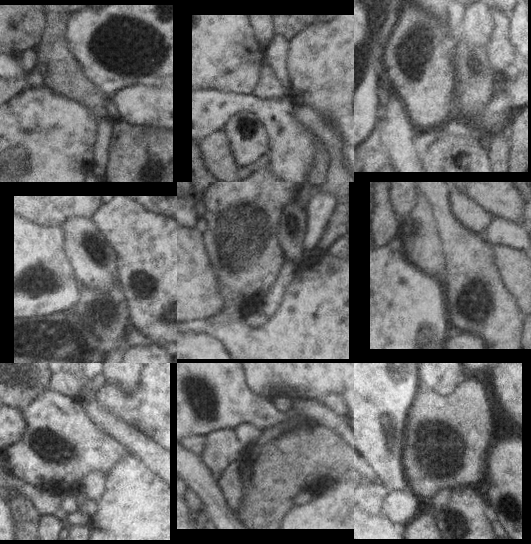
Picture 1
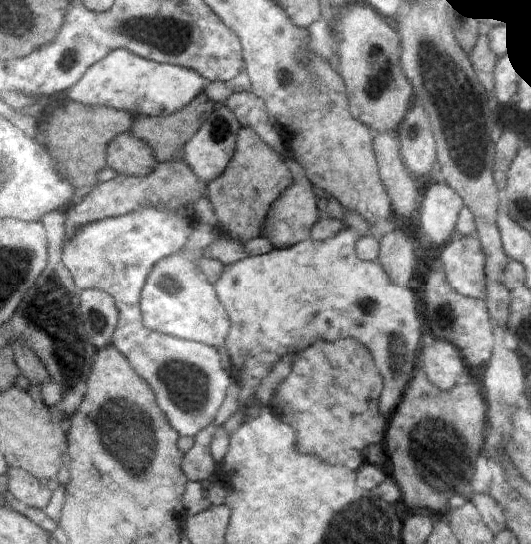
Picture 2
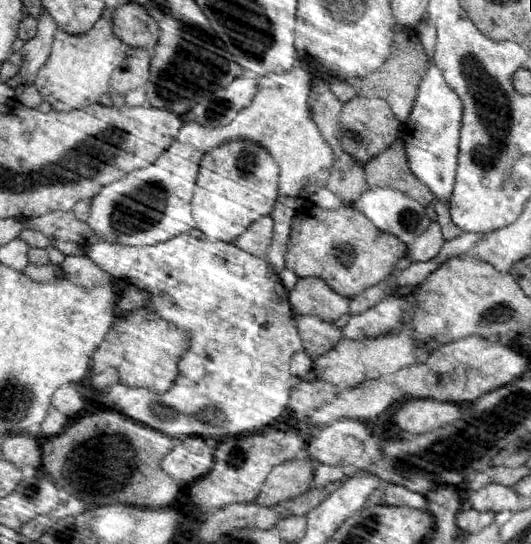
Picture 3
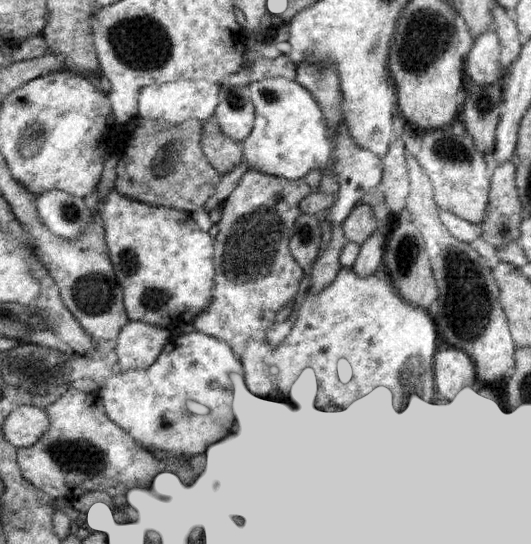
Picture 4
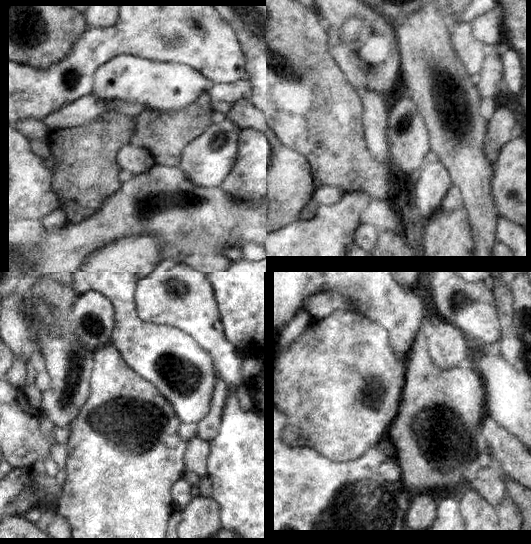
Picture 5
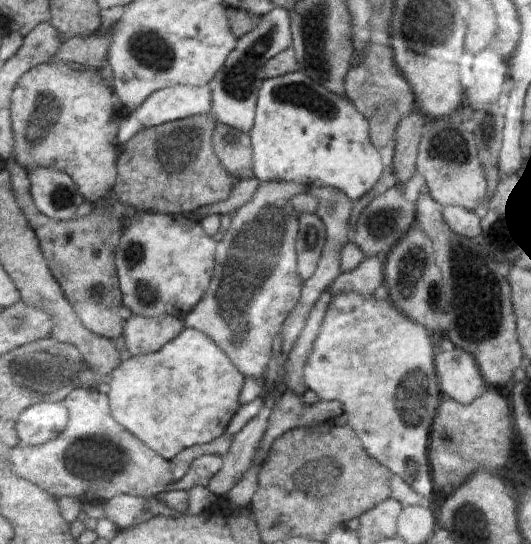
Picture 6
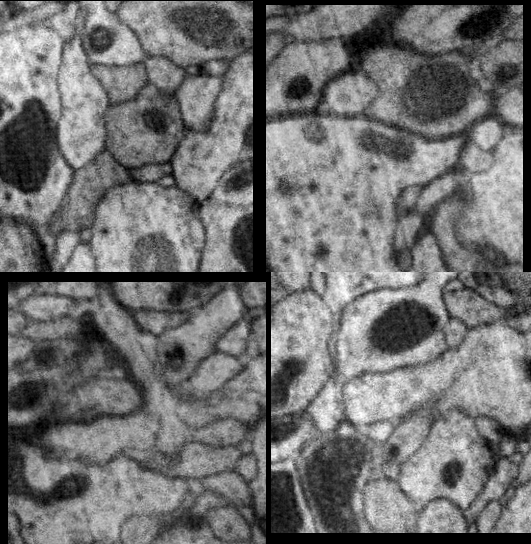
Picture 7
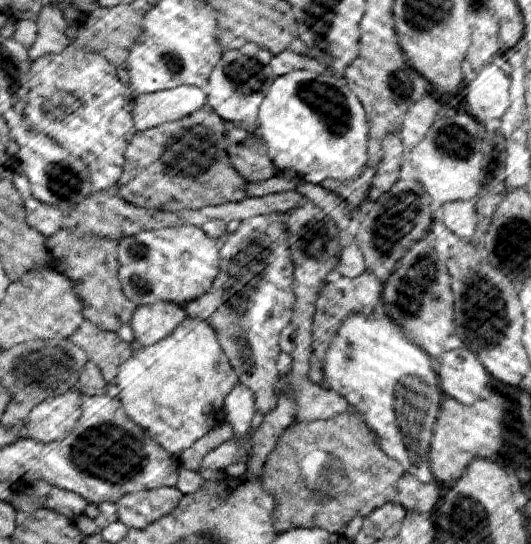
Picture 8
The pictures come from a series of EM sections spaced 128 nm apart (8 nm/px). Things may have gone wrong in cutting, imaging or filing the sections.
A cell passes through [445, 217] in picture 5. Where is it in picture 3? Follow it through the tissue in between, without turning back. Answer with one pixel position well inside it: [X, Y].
[289, 481]

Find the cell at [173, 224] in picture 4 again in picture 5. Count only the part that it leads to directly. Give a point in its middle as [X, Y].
[176, 293]

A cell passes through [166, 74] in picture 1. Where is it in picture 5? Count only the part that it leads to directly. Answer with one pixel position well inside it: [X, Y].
[165, 28]

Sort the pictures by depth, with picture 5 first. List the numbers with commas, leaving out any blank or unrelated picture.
5, 2, 3, 7, 1, 4, 6, 8

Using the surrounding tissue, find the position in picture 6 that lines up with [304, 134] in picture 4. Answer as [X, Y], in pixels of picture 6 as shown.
[303, 134]

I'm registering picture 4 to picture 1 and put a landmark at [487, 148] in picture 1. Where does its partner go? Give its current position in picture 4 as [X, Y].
[491, 159]

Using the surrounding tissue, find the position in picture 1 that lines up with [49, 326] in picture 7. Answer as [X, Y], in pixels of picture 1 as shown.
[499, 47]

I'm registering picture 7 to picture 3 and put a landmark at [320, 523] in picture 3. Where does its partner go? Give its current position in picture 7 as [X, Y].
[235, 300]

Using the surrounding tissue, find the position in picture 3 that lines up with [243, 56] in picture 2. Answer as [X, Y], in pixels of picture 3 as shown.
[478, 228]

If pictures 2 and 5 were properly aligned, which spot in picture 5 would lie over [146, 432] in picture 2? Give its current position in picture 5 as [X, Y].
[144, 426]

